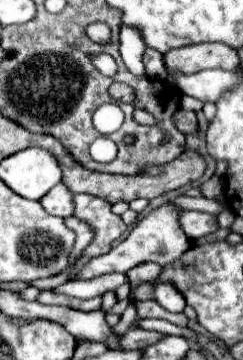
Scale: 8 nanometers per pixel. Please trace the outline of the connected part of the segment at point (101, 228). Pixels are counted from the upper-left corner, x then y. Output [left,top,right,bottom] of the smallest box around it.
[74,193,126,269]

